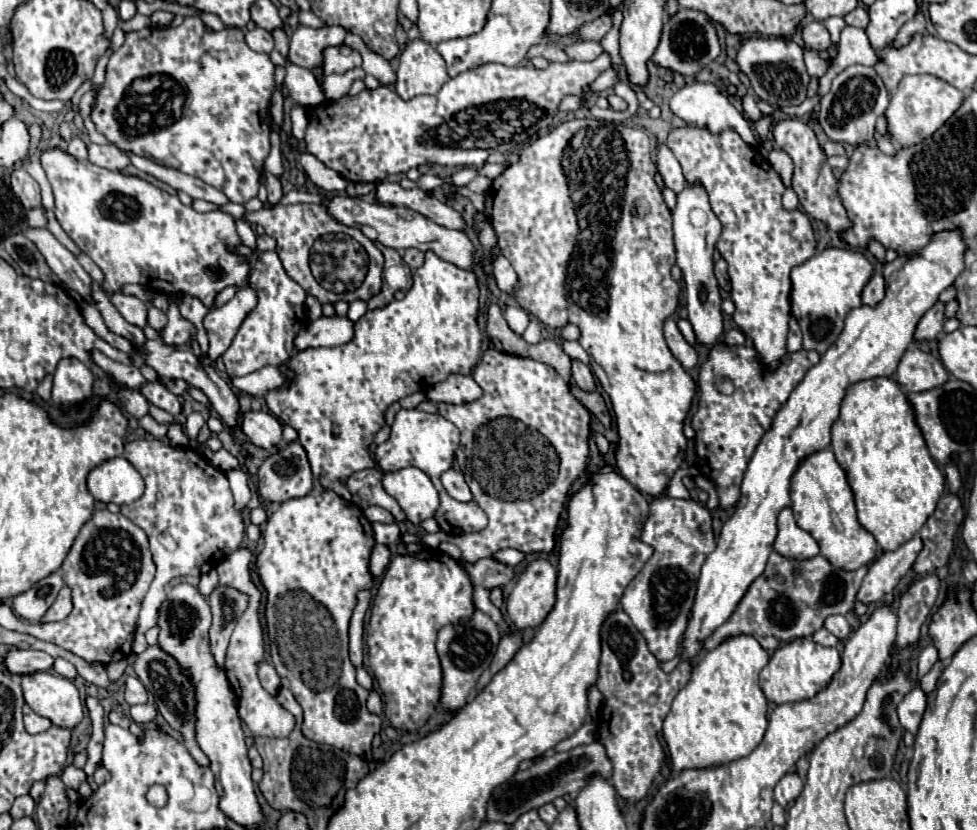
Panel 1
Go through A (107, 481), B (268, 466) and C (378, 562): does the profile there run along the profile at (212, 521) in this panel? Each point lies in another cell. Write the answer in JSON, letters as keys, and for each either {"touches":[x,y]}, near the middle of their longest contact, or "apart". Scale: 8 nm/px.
{"A":{"touches":[140,477]},"B":"apart","C":"apart"}

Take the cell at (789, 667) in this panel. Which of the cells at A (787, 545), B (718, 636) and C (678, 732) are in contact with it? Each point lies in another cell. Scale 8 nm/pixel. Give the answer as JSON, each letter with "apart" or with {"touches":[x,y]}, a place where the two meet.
{"A":"apart","B":{"touches":[791,641]},"C":{"touches":[759,683]}}

